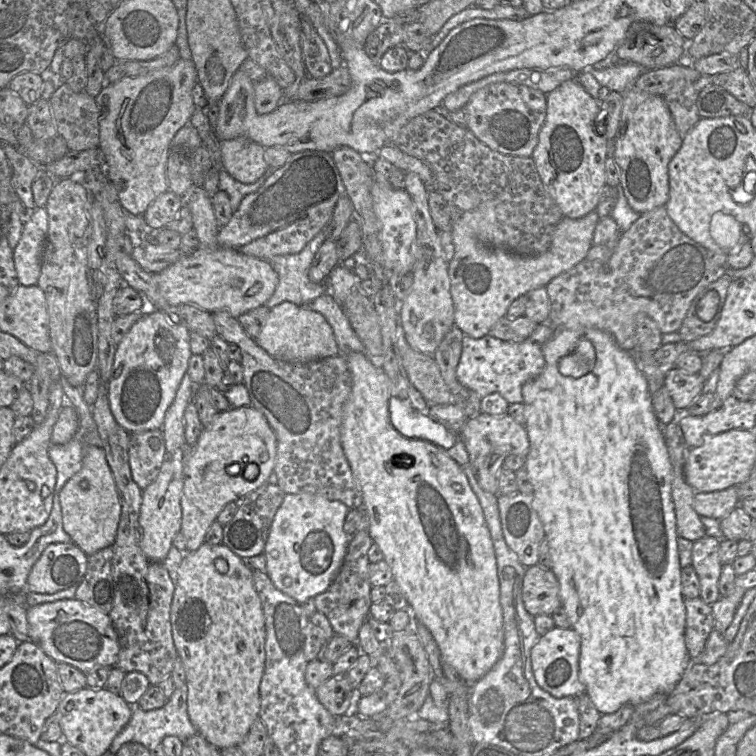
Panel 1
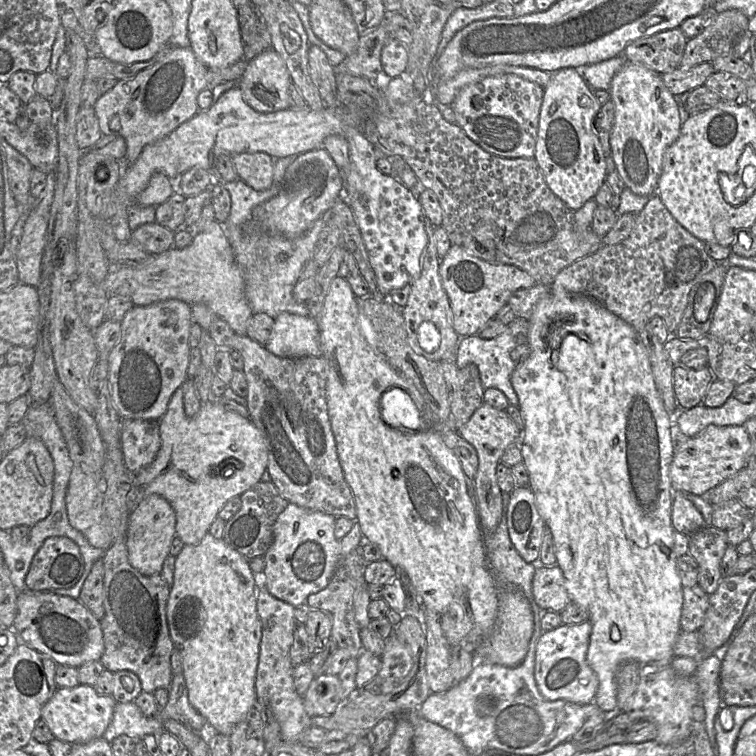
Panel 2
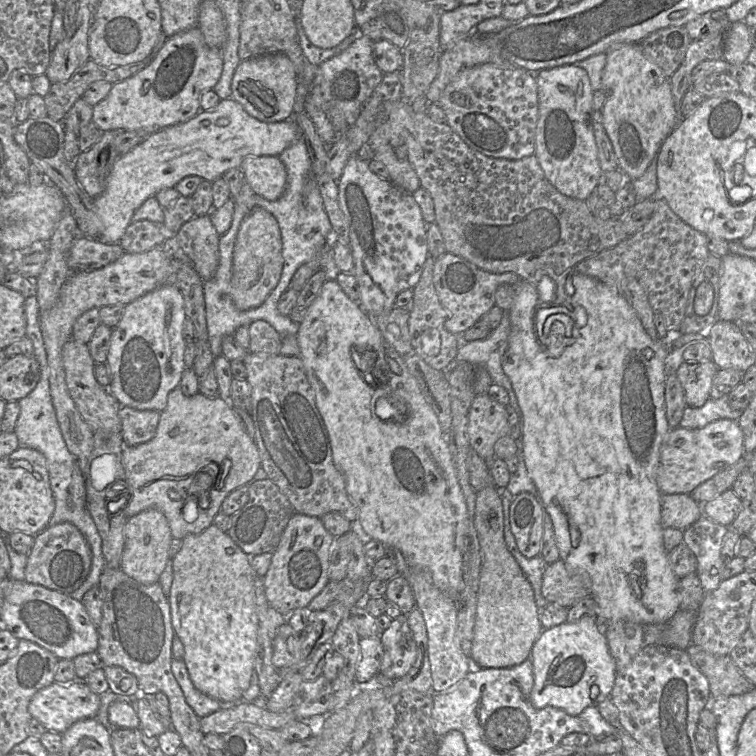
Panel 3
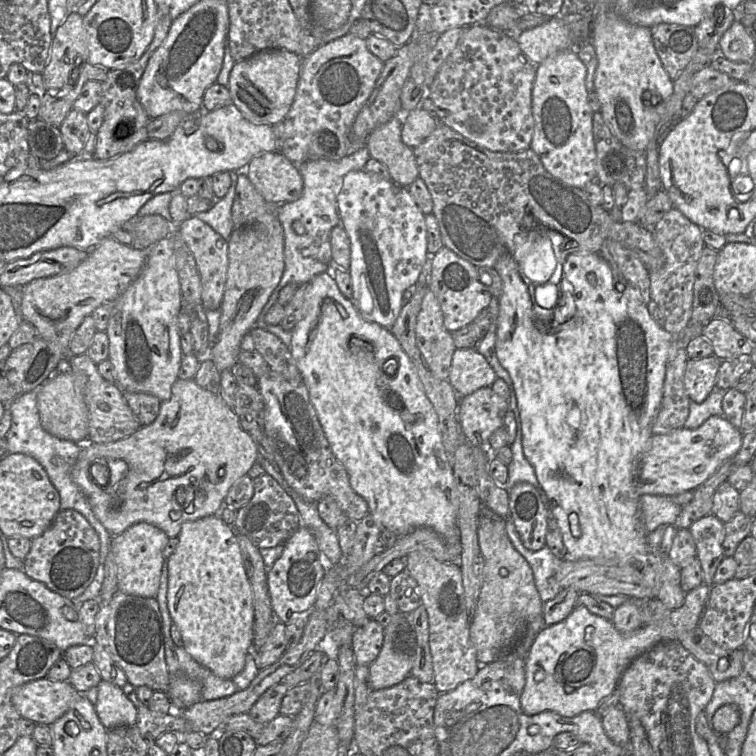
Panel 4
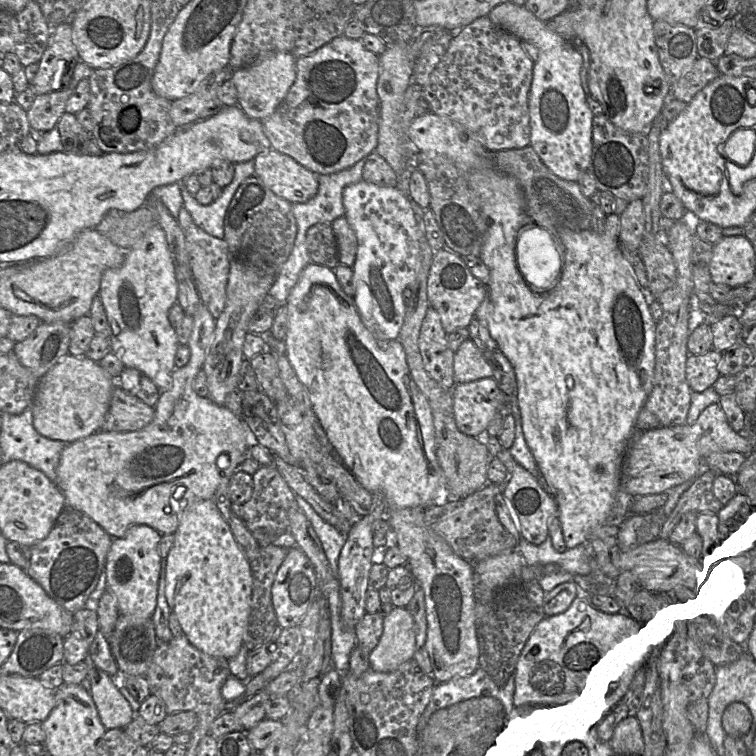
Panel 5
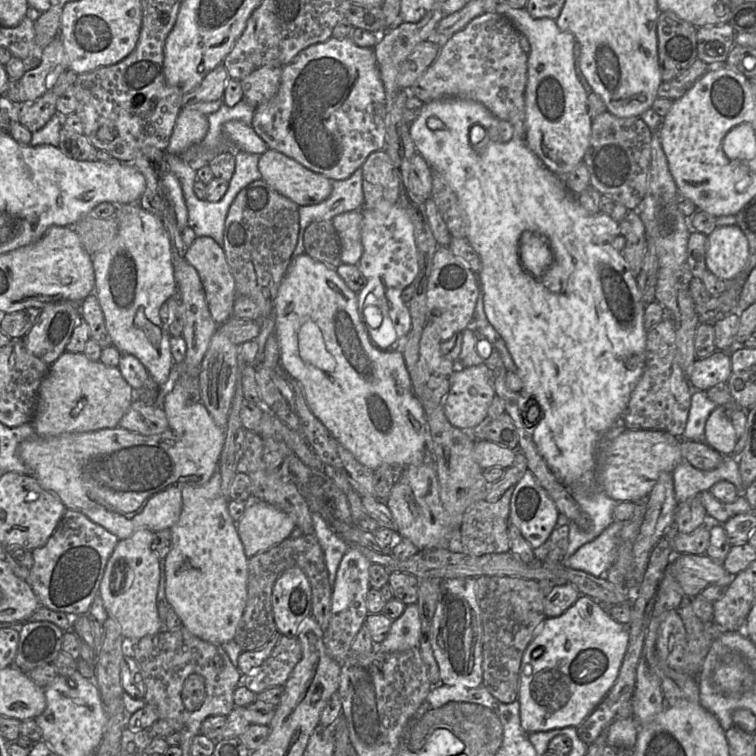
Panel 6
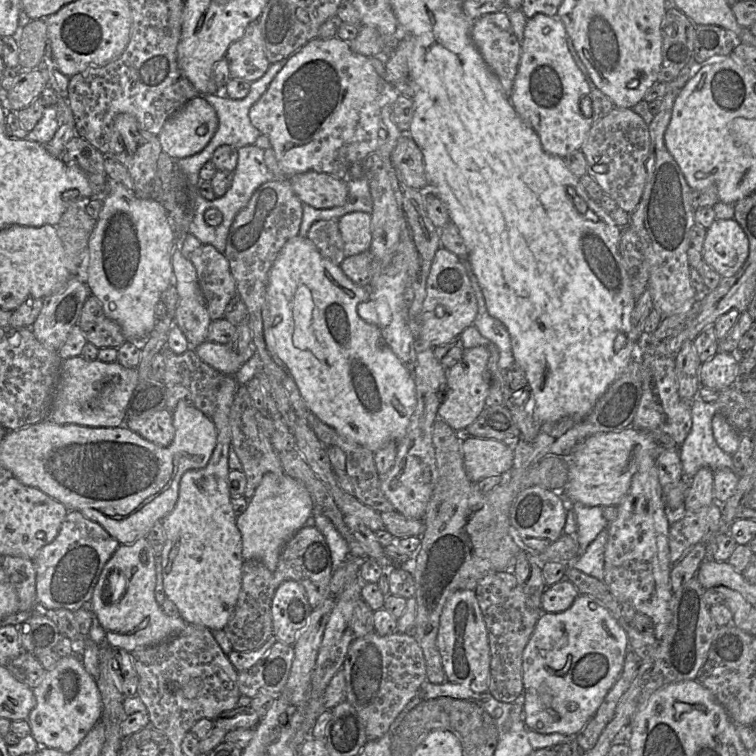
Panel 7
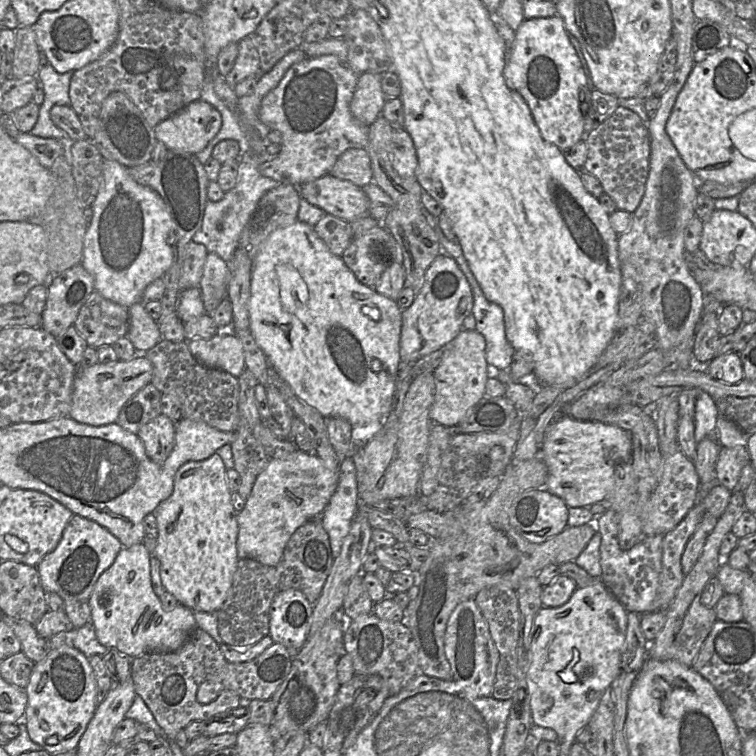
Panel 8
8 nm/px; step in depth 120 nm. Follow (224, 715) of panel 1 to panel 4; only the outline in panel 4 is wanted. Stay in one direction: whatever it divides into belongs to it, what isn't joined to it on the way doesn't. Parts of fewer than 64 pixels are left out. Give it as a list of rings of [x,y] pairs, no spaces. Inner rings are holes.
[[[219,515],[187,521],[181,525],[177,547],[168,559],[167,606],[172,622],[181,633],[183,648],[198,664],[217,677],[229,680],[244,669],[246,656],[253,647],[252,591],[236,532]]]

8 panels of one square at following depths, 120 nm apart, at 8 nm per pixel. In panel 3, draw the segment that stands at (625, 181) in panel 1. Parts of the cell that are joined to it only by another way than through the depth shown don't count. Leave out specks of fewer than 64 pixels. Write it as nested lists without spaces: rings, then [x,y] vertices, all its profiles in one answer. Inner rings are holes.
[[[639,43],[614,47],[606,53],[601,79],[605,103],[603,125],[616,154],[619,170],[628,180],[641,177],[662,144],[679,123],[670,80],[643,52]]]

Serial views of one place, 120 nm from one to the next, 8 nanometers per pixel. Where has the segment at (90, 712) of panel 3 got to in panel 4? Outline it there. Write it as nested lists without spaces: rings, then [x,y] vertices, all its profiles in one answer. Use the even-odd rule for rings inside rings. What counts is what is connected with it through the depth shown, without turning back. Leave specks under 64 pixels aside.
[[[45,677],[15,688],[12,704],[22,718],[50,726],[73,707],[80,694],[68,681]]]

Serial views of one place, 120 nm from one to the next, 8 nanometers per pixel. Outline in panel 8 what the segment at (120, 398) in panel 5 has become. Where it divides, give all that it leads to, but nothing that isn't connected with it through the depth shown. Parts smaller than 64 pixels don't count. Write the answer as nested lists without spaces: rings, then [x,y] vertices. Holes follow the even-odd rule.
[[[160,414],[144,424],[138,431],[147,456],[162,465],[175,445],[175,426],[167,416]]]

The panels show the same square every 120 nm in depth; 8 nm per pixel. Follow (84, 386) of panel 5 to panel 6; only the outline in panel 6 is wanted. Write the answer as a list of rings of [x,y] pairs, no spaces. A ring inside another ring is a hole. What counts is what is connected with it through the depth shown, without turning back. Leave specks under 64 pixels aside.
[[[64,351],[41,381],[32,425],[43,438],[115,428],[132,403],[132,392],[118,367],[90,360],[85,353]]]

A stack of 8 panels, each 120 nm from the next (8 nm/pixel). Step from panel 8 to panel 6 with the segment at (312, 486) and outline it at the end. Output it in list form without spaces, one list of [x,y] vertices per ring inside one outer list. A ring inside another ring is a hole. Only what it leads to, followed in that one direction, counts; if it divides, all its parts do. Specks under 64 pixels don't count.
[[[251,500],[244,516],[237,522],[237,532],[248,559],[282,543],[295,529],[296,524],[287,513],[262,500]]]

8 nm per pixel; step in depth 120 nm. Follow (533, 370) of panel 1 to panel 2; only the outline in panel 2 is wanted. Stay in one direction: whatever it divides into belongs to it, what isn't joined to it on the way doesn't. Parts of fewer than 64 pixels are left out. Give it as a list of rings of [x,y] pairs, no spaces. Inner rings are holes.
[[[515,318],[507,330],[492,339],[483,339],[478,335],[463,337],[456,348],[456,365],[464,368],[469,364],[477,366],[481,384],[485,389],[499,389],[504,393],[510,405],[518,406],[519,400],[511,384],[511,374],[529,354],[528,343],[529,322],[523,318]]]

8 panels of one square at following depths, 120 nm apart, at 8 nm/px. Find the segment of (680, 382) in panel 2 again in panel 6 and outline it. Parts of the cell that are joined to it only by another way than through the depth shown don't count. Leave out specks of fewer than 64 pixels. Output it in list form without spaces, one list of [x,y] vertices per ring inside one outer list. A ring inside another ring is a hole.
[[[716,350],[707,358],[697,358],[691,367],[688,381],[694,391],[707,391],[727,383],[732,374],[729,351]]]

